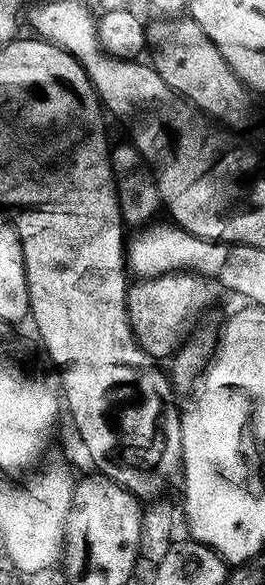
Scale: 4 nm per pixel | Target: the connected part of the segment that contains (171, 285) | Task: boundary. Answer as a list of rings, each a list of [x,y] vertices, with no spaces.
[[[176,272],[156,278],[141,278],[127,287],[127,323],[139,339],[139,347],[156,360],[167,360],[188,337],[191,322],[211,300],[208,279],[197,273]]]

